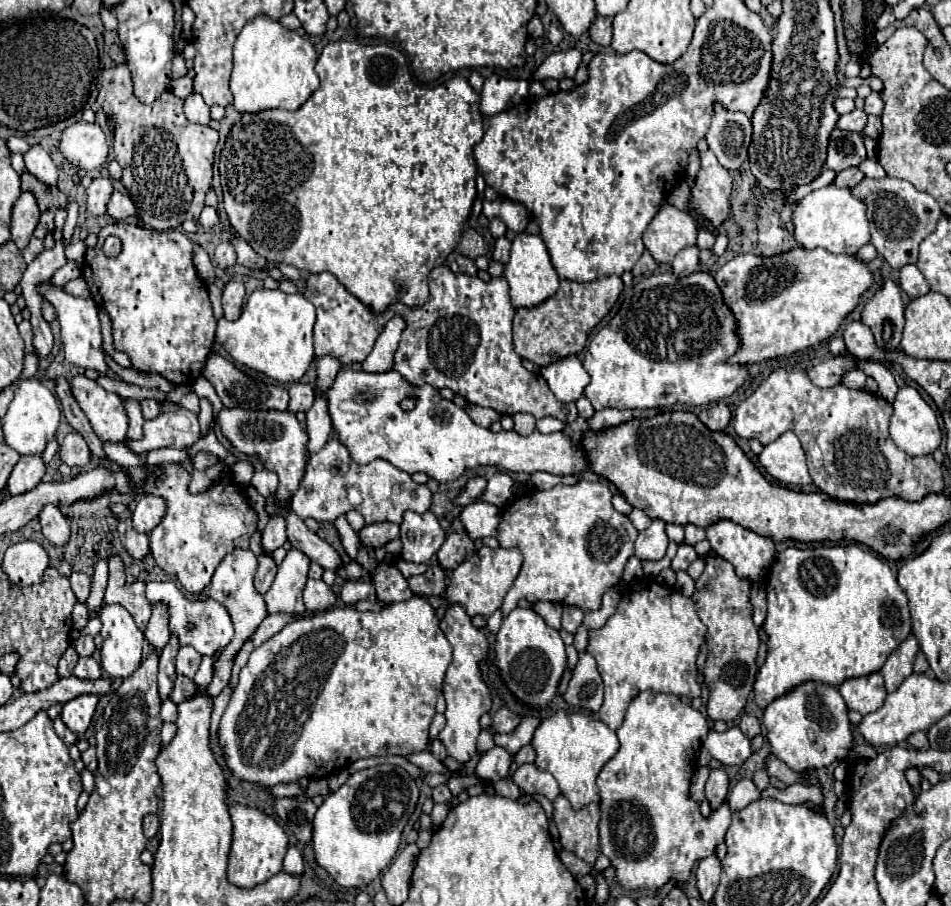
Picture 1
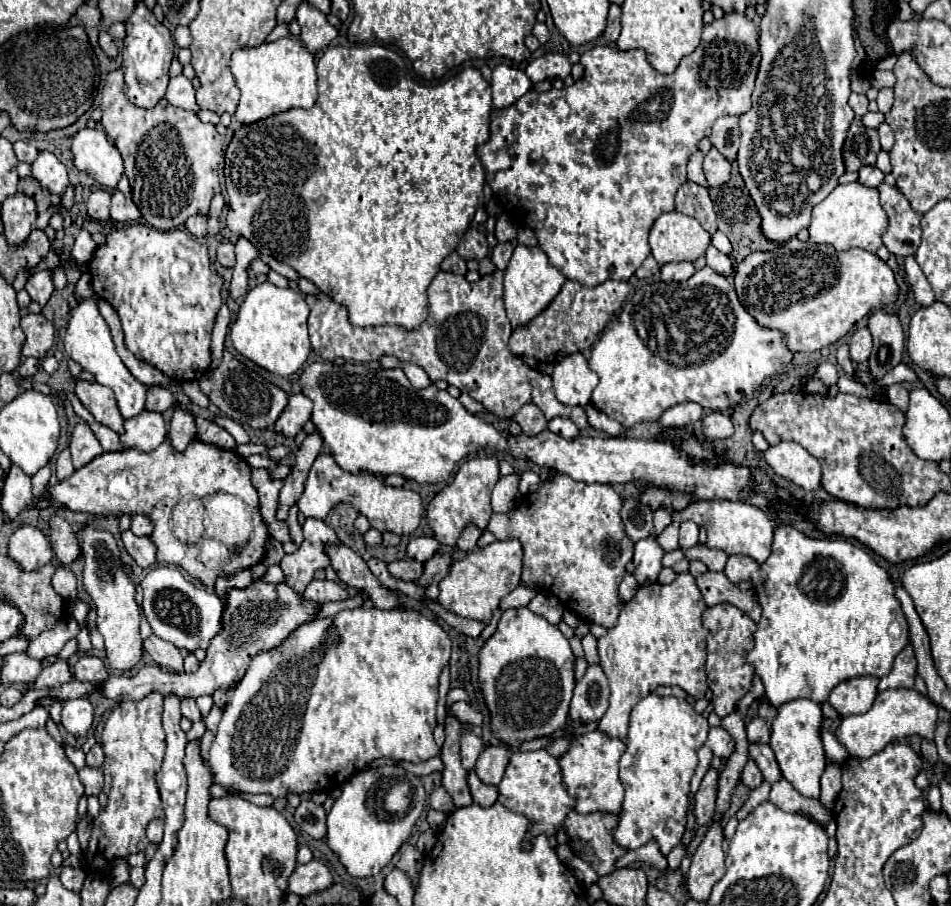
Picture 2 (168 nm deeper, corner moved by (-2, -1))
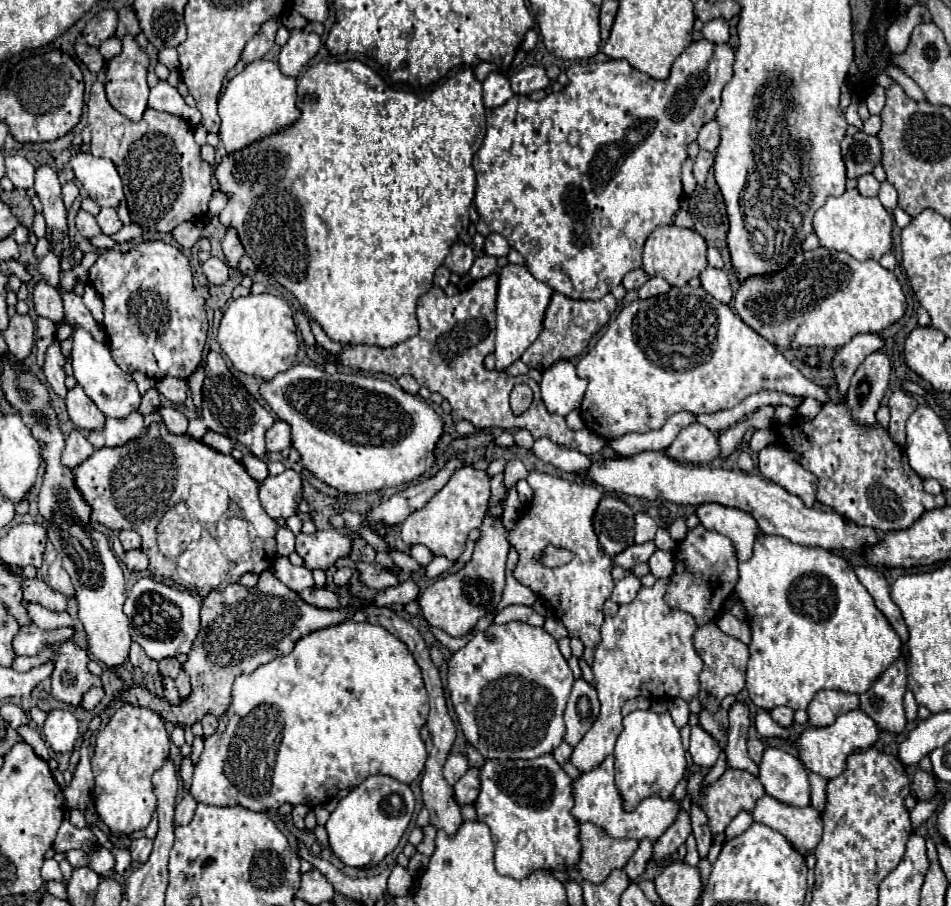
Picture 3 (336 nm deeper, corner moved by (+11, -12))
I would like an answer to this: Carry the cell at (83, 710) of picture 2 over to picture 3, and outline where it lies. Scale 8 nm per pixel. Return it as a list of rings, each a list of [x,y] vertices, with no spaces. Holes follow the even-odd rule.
[[[52,710],[44,722],[42,734],[54,752],[70,752],[78,738],[78,720],[70,710]]]

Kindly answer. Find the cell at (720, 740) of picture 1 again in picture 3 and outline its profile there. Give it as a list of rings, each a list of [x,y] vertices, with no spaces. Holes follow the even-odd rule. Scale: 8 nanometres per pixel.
[[[694,726],[690,736],[690,754],[694,764],[712,768],[720,756],[720,746],[706,730],[702,730],[700,726]]]

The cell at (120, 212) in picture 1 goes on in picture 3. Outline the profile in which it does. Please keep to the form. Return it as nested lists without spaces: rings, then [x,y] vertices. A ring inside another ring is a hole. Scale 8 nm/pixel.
[[[102,208],[100,214],[96,216],[96,220],[100,224],[100,230],[104,234],[108,234],[108,236],[114,234],[114,232],[118,232],[122,228],[122,222],[120,222],[120,218],[118,218],[118,214],[116,214],[114,208]]]

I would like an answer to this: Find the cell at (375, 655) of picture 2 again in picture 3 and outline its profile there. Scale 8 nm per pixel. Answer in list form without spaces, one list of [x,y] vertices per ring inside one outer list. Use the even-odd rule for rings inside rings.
[[[340,622],[336,626],[328,626],[316,632],[310,632],[308,636],[300,638],[294,646],[294,650],[288,656],[274,658],[272,662],[260,666],[252,674],[242,674],[234,680],[232,686],[232,704],[226,708],[226,712],[218,718],[218,730],[216,734],[208,736],[204,740],[204,752],[200,756],[200,762],[194,768],[194,778],[190,786],[190,794],[194,796],[196,802],[212,804],[212,806],[244,806],[254,812],[264,812],[264,810],[278,810],[282,804],[306,804],[310,808],[328,802],[334,798],[340,790],[344,788],[356,788],[364,778],[372,774],[388,774],[396,778],[398,782],[410,784],[420,776],[424,770],[426,762],[426,748],[420,738],[420,728],[426,724],[428,716],[428,694],[424,690],[422,674],[420,668],[408,650],[408,646],[392,636],[386,628],[376,626],[376,624],[356,624],[356,622]]]

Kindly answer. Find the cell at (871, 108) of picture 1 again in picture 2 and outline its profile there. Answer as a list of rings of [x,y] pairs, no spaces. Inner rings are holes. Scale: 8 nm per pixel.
[[[881,89],[879,97],[877,97],[877,105],[881,113],[887,113],[893,105],[893,89]]]

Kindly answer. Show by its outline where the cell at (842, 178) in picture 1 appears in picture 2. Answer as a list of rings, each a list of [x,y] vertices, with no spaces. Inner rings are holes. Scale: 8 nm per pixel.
[[[861,167],[859,169],[859,183],[863,183],[865,187],[879,187],[885,179],[885,173],[877,167]]]

